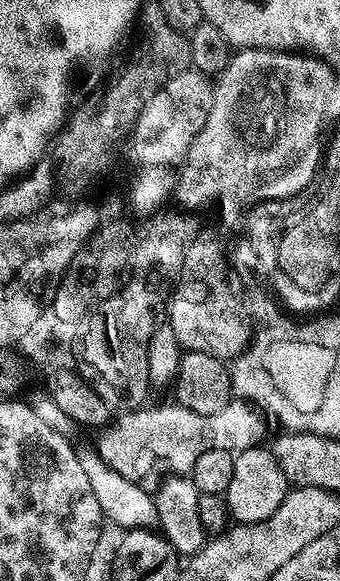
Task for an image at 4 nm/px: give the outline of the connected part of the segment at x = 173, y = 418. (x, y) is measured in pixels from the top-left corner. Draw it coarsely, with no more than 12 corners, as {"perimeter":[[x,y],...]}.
{"perimeter":[[178,405],[132,410],[98,453],[142,485],[190,473],[209,449],[238,453],[267,435],[262,413]]}

